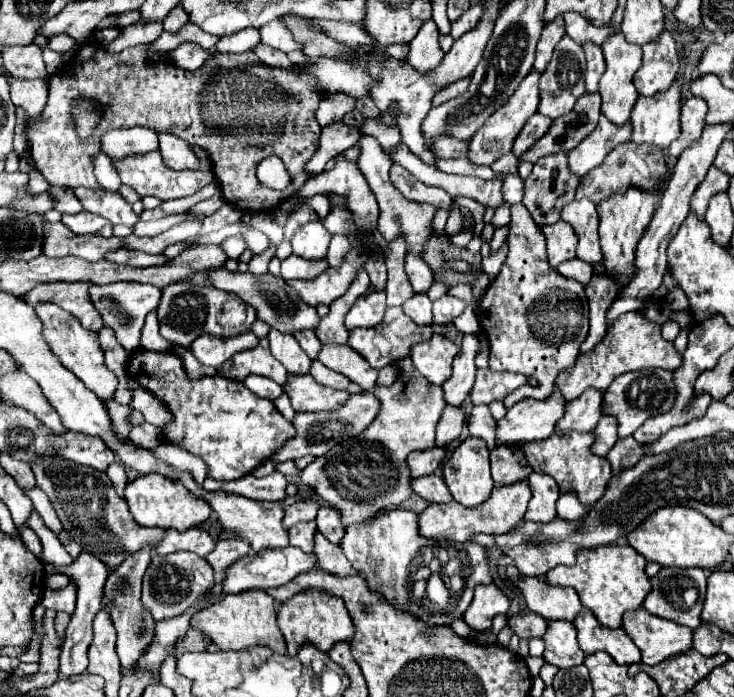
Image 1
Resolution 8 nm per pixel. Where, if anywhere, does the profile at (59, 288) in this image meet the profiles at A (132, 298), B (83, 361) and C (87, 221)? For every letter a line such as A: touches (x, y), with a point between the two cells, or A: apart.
A: touches (94, 307)
B: touches (70, 314)
C: apart

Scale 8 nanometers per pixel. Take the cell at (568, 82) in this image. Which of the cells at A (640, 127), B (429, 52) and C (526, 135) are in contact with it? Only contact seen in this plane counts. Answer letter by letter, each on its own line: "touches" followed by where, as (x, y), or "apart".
A: apart
B: apart
C: touches (545, 115)

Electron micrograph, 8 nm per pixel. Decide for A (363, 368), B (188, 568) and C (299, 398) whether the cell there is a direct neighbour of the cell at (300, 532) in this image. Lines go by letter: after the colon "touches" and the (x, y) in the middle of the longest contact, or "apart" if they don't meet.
A: apart
B: apart
C: apart

